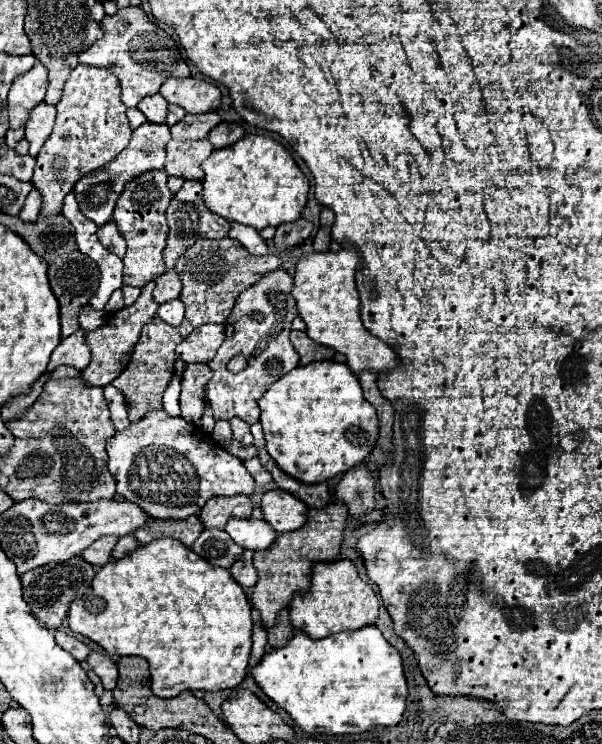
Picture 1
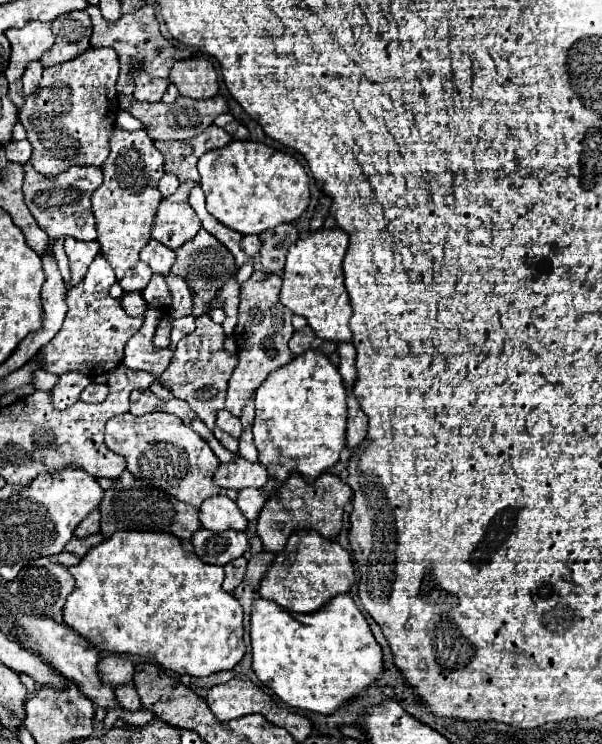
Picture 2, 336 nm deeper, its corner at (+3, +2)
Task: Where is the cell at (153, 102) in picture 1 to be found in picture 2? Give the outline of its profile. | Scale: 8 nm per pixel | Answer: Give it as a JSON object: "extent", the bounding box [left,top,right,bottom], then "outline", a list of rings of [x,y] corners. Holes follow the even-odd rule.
{"extent":[133,74,169,102],"outline":[[[139,74],[135,78],[135,92],[133,98],[135,100],[147,100],[147,102],[159,102],[161,96],[165,94],[169,86],[169,80],[163,78],[153,78],[149,74]]]}

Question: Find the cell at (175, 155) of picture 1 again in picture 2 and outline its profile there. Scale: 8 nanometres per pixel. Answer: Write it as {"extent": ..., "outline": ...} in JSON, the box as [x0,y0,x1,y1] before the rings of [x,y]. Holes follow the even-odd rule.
{"extent":[155,124,233,182],"outline":[[[211,124],[203,134],[191,138],[191,140],[169,140],[169,142],[155,142],[157,150],[165,156],[165,172],[177,176],[179,182],[199,182],[197,172],[197,160],[213,150],[223,148],[233,140],[231,134],[227,134],[223,128]]]}

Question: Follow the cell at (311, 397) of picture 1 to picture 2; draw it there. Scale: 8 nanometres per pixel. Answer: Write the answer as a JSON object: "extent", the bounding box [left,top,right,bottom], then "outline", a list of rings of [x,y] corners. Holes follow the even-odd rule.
{"extent":[253,350,347,482],"outline":[[[307,350],[293,362],[277,368],[255,390],[253,436],[259,462],[267,466],[273,480],[283,482],[291,470],[299,470],[307,482],[329,470],[345,448],[347,392],[339,370],[331,360],[315,350]]]}

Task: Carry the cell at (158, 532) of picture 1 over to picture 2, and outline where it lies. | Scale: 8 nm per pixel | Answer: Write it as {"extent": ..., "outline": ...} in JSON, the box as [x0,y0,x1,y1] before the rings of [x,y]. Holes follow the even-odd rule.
{"extent":[99,470,201,540],"outline":[[[125,470],[109,490],[105,490],[103,494],[103,502],[99,504],[99,512],[101,512],[101,534],[105,538],[111,538],[111,534],[115,530],[149,530],[149,532],[169,532],[181,540],[191,540],[191,536],[201,528],[201,522],[199,522],[199,510],[195,506],[189,506],[185,502],[179,502],[177,498],[169,496],[169,494],[163,494],[155,488],[149,488],[149,486],[143,486],[129,470]]]}

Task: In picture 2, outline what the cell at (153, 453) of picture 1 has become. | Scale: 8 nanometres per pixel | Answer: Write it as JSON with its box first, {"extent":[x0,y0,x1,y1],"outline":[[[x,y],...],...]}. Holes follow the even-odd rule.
{"extent":[105,412,221,506],"outline":[[[153,412],[145,416],[115,416],[111,422],[107,422],[105,444],[109,450],[127,458],[127,470],[135,474],[135,478],[179,498],[181,502],[201,506],[205,498],[221,492],[221,488],[213,482],[213,472],[221,464],[219,458],[211,454],[211,448],[197,432],[171,414]]]}

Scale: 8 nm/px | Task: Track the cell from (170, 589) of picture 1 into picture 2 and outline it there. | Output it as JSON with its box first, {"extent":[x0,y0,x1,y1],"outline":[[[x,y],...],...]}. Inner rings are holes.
{"extent":[63,530,245,676],"outline":[[[117,530],[111,538],[91,548],[77,566],[71,566],[75,590],[63,606],[69,628],[109,654],[145,656],[167,670],[189,676],[209,676],[231,670],[245,655],[243,608],[237,598],[221,588],[223,568],[203,564],[193,554],[193,544],[165,532]]]}

